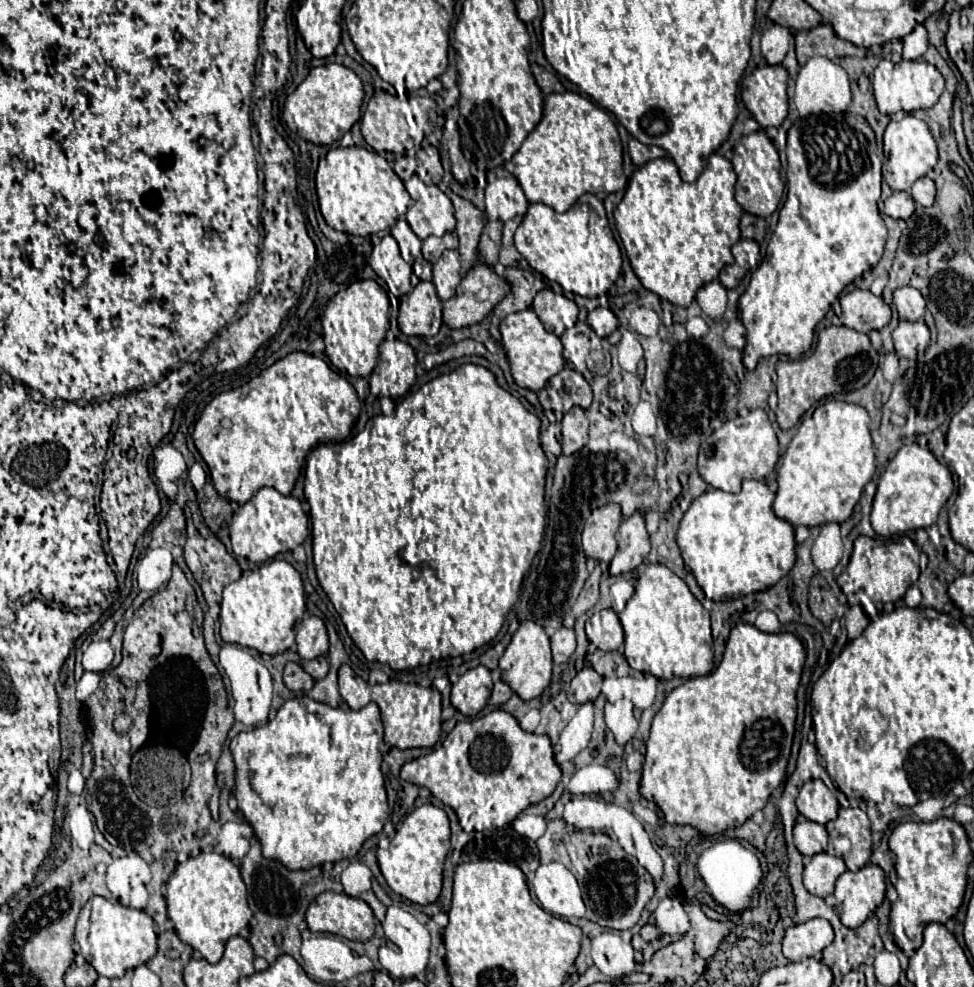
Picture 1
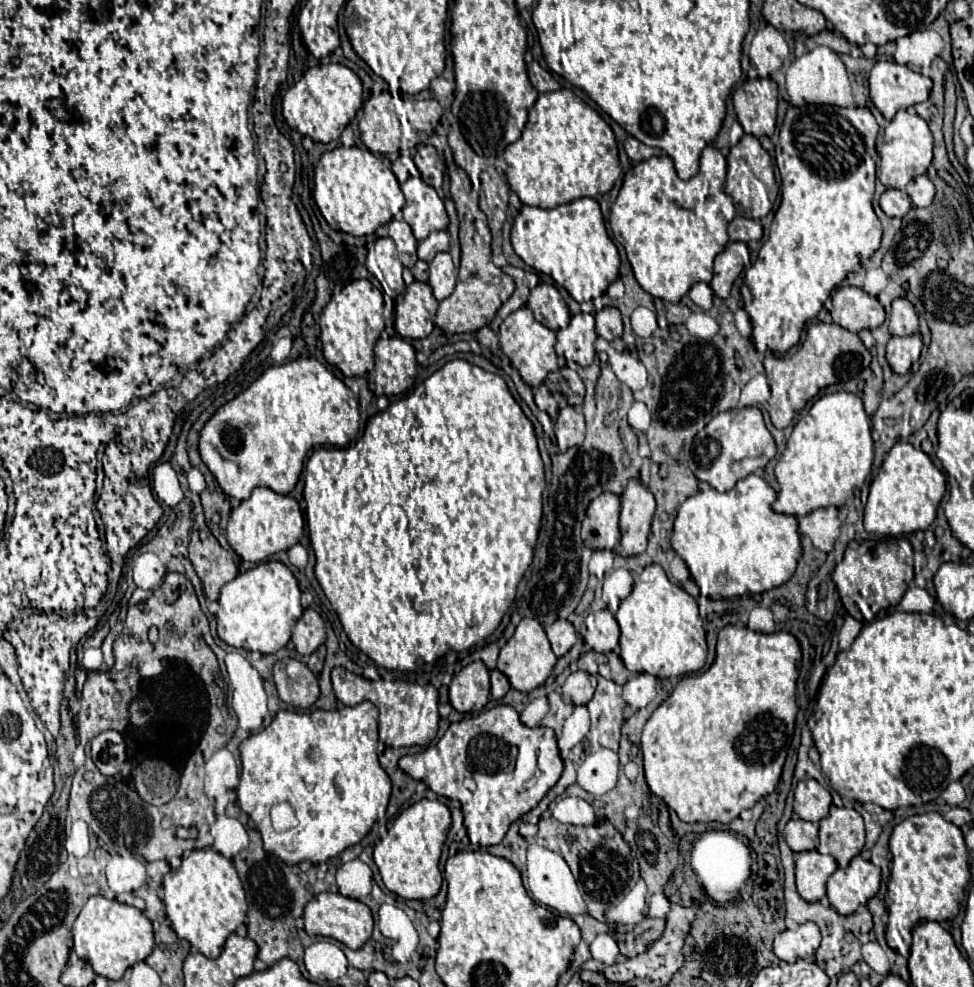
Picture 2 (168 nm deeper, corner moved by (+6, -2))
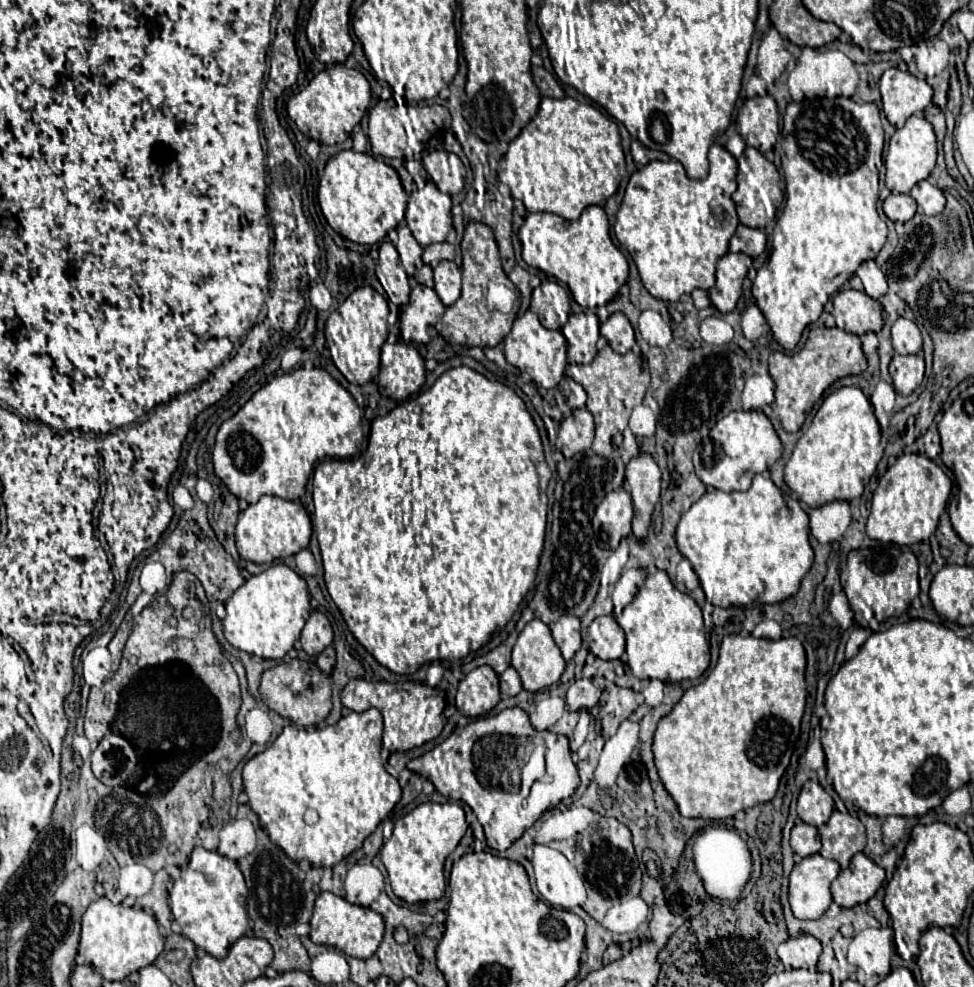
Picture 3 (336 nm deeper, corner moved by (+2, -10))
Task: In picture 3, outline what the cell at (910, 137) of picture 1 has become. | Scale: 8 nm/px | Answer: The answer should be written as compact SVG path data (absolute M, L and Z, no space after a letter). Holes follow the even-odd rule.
M911 116L907 118L905 126L899 128L891 140L889 140L889 150L887 150L887 160L885 160L885 184L891 192L899 194L909 194L909 190L925 180L937 160L937 144L935 144L935 132L933 126L921 118L921 116Z

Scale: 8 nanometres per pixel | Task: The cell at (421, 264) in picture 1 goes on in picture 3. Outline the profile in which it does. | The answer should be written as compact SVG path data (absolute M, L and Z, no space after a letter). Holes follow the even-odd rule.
M423 266L421 270L417 270L413 278L415 278L419 284L431 288L431 286L433 286L433 270L431 270L431 266Z

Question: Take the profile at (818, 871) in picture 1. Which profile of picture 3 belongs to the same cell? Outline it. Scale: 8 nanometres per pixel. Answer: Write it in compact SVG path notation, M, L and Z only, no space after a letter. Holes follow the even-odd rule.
M821 854L803 858L789 876L789 902L795 918L815 920L829 908L831 892L829 884L839 874L839 864L827 860Z

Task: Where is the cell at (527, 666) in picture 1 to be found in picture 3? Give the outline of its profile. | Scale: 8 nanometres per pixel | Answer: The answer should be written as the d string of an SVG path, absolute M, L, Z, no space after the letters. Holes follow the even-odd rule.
M535 618L523 628L523 632L517 638L517 644L513 646L511 666L519 672L521 682L523 682L523 690L527 690L527 692L539 692L541 688L547 688L561 678L561 674L565 670L565 660L551 638L547 624L543 624L541 620Z

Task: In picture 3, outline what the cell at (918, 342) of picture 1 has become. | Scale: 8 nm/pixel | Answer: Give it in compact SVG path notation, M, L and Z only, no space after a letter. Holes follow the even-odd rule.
M895 354L889 372L893 378L893 386L899 394L911 394L923 380L925 374L925 362L921 354Z

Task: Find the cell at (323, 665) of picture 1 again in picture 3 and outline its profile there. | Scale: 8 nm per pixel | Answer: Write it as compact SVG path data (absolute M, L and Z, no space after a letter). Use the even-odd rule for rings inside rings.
M327 646L327 650L323 650L323 654L317 656L317 666L319 666L321 672L331 674L331 670L335 666L335 650L333 650L333 646Z

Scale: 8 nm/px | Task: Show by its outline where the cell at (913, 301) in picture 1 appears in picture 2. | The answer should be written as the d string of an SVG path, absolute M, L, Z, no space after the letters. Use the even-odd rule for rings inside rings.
M905 298L893 300L889 332L891 332L891 336L911 336L911 334L919 332L917 312L913 310L911 302L907 302Z

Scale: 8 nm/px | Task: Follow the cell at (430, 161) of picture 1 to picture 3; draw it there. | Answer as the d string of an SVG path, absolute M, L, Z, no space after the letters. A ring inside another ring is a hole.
M444 150L426 152L422 158L429 179L443 194L457 194L465 182L465 168L455 154Z

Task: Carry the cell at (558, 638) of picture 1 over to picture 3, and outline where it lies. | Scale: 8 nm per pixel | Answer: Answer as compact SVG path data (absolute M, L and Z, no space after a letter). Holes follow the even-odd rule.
M575 616L559 618L551 626L551 634L565 660L571 660L573 654L581 648L581 626Z

